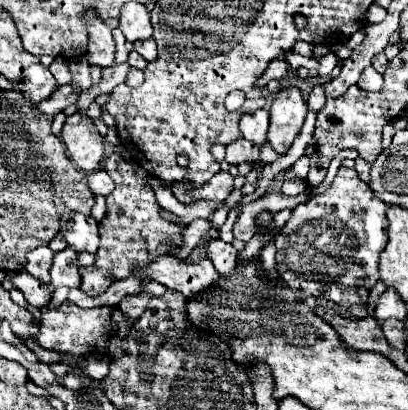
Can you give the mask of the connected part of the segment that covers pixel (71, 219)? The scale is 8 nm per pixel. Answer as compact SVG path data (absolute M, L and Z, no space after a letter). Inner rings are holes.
M66 211L60 221L60 233L68 241L68 247L74 251L88 251L96 253L100 237L98 237L98 223L94 217L78 213L78 211Z

